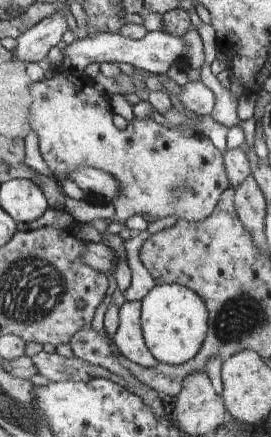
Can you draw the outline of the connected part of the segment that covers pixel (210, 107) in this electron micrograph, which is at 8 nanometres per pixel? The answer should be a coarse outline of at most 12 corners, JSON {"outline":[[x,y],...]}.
{"outline":[[200,79],[183,85],[177,100],[202,116],[215,110],[216,94]]}

